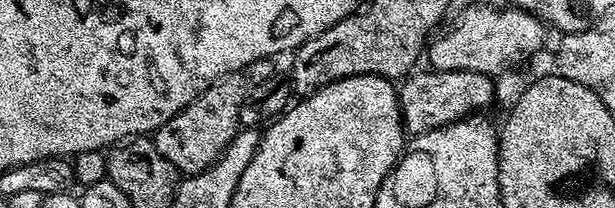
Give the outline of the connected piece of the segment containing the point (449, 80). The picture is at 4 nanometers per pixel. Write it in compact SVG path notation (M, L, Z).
M466 70L427 71L417 71L409 75L398 88L400 115L403 116L404 127L409 133L429 132L435 128L444 128L447 124L465 120L469 114L484 110L492 100L493 77Z

